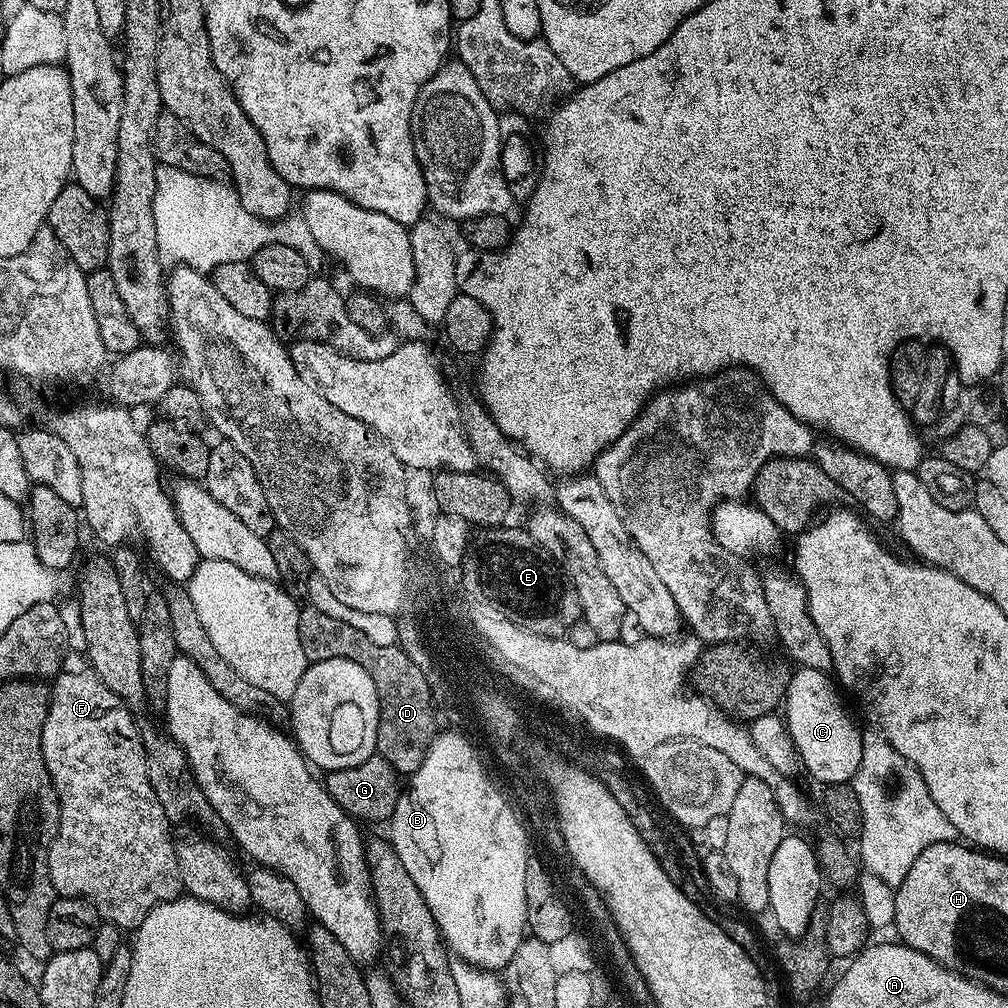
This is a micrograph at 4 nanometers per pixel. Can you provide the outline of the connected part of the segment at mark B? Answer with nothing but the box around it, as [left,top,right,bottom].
[390,736,528,973]

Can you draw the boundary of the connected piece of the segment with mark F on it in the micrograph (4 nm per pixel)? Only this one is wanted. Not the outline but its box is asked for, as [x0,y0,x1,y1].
[41,670,184,930]

